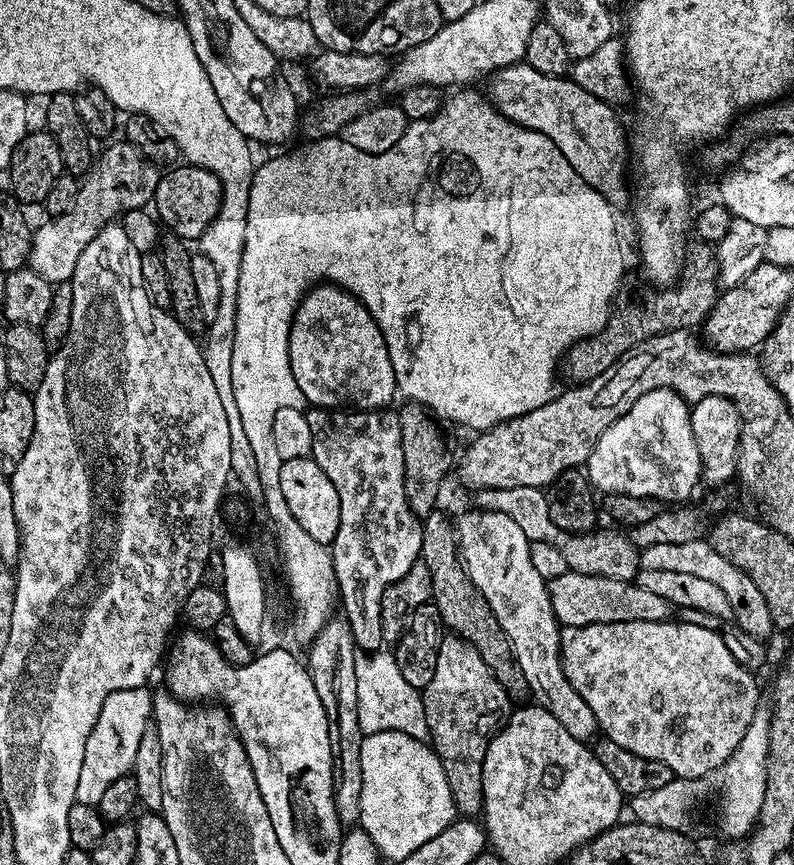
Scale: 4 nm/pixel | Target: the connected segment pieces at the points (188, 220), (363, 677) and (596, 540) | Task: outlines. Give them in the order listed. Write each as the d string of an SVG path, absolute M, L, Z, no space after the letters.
M184 162L179 166L169 167L161 175L154 197L154 212L159 223L171 235L185 242L196 242L206 230L206 226L214 222L221 202L222 186L214 173L196 164Z
M388 650L359 653L355 660L355 681L358 691L358 724L361 735L369 736L382 730L398 730L412 738L427 741L429 726L423 693L402 676L399 659Z
M530 486L481 488L475 493L475 496L477 509L486 512L501 512L514 518L514 522L518 522L519 529L522 530L522 534L526 534L526 538L530 542L550 542L550 546L554 546L554 550L558 550L562 554L562 558L566 558L569 566L576 564L576 556L581 556L584 559L583 567L590 574L629 582L635 581L636 574L641 569L640 552L623 531L600 532L601 530L593 530L577 534L554 526L554 518L550 518L548 497L539 488Z

